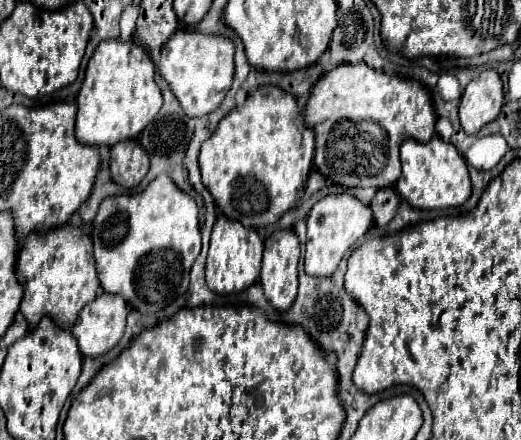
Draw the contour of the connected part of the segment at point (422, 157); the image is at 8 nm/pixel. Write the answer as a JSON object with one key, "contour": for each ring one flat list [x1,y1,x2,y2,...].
{"contour":[[437,135,429,143,417,143,415,139,407,139,401,145,401,163,403,173,397,181,397,191,415,209,457,207,463,205,471,195,471,181,465,157,459,155,459,151,451,143,445,143]]}

